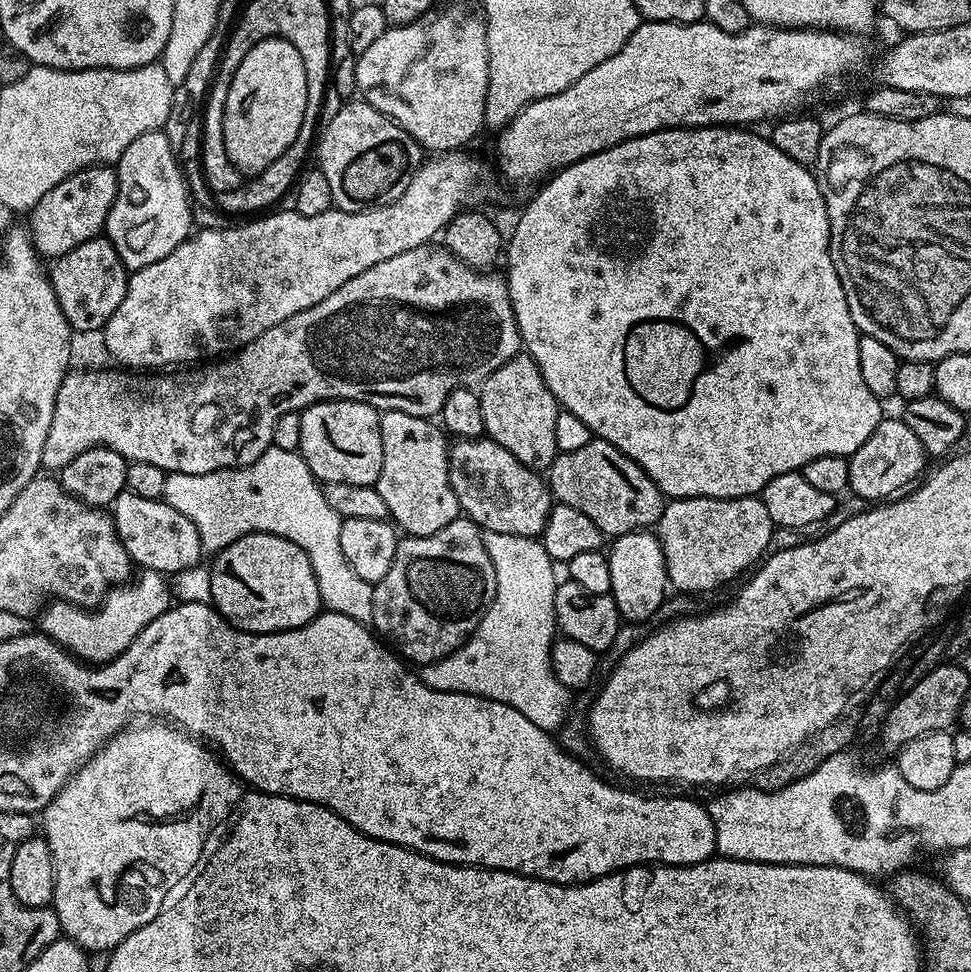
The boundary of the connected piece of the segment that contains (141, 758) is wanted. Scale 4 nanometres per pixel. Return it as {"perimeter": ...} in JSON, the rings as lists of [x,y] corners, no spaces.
{"perimeter":[[[140,722],[140,723],[148,723],[148,724],[140,724],[140,725],[138,725],[138,726],[137,726],[137,728],[132,728],[132,727],[133,727],[133,726],[125,726],[125,727],[123,727],[123,728],[121,728],[121,730],[120,730],[120,732],[119,732],[119,733],[118,733],[118,734],[117,734],[117,735],[116,735],[116,736],[111,736],[111,738],[110,738],[110,739],[108,739],[108,741],[107,741],[107,742],[106,742],[106,743],[105,743],[105,744],[104,744],[104,745],[103,745],[103,746],[101,746],[101,747],[100,747],[100,749],[98,749],[98,750],[97,750],[97,752],[96,752],[96,753],[95,753],[95,754],[94,754],[94,755],[93,755],[93,756],[92,756],[92,757],[90,757],[90,758],[89,758],[89,760],[88,760],[88,761],[87,761],[87,762],[86,762],[86,763],[85,763],[85,764],[83,764],[83,766],[82,766],[82,767],[80,767],[80,768],[79,768],[79,769],[78,769],[78,771],[76,771],[76,772],[75,772],[75,774],[73,774],[73,775],[72,775],[72,777],[71,777],[71,778],[70,778],[70,779],[68,779],[68,781],[66,781],[66,782],[65,782],[65,783],[64,783],[64,785],[63,785],[63,786],[62,786],[62,790],[61,790],[61,791],[60,791],[60,793],[58,793],[58,795],[57,795],[57,796],[56,796],[56,797],[54,797],[54,799],[53,799],[53,800],[52,800],[52,801],[50,801],[50,802],[49,802],[49,803],[48,803],[48,804],[47,804],[47,805],[46,805],[46,807],[45,807],[45,808],[44,808],[44,810],[43,810],[43,813],[42,813],[42,819],[44,819],[44,829],[42,829],[42,835],[43,835],[43,837],[44,837],[44,840],[45,840],[45,842],[47,842],[47,844],[48,844],[48,845],[49,845],[49,846],[50,846],[50,854],[51,854],[51,855],[52,855],[52,861],[53,861],[53,862],[54,862],[54,894],[53,894],[53,895],[52,895],[52,902],[51,902],[51,907],[53,907],[53,908],[55,908],[55,909],[56,909],[56,913],[57,913],[57,914],[58,914],[58,922],[59,922],[59,923],[60,923],[60,930],[61,930],[61,933],[63,933],[63,935],[64,935],[64,936],[65,936],[65,937],[67,937],[67,939],[70,939],[70,940],[72,940],[72,941],[73,941],[73,942],[75,942],[75,944],[77,944],[77,945],[78,945],[78,946],[79,946],[79,948],[82,948],[82,949],[84,949],[84,951],[85,951],[85,952],[87,952],[87,953],[89,953],[89,954],[95,954],[95,952],[101,952],[101,954],[107,954],[107,953],[109,953],[109,952],[111,952],[111,951],[112,951],[112,949],[114,949],[114,948],[116,948],[116,947],[117,947],[117,946],[118,946],[118,945],[119,945],[119,944],[120,944],[120,943],[121,943],[121,942],[123,942],[123,940],[125,940],[125,938],[127,938],[127,937],[128,937],[128,936],[129,936],[129,935],[130,935],[130,934],[134,934],[134,930],[138,930],[138,929],[139,929],[139,928],[141,928],[141,927],[142,927],[142,926],[146,926],[146,922],[150,922],[150,921],[151,921],[151,920],[152,920],[152,919],[154,919],[154,918],[155,918],[155,917],[156,917],[156,915],[157,915],[157,914],[159,914],[159,913],[160,913],[160,909],[161,909],[161,908],[163,908],[163,907],[165,907],[165,904],[166,904],[166,901],[167,901],[167,900],[168,900],[168,899],[169,899],[169,897],[168,897],[168,898],[167,898],[167,896],[168,896],[168,891],[170,891],[170,890],[171,890],[171,888],[176,888],[176,887],[178,887],[178,888],[177,888],[177,889],[179,889],[179,888],[180,888],[180,887],[181,887],[181,885],[183,885],[183,884],[184,884],[184,883],[185,883],[185,881],[187,881],[187,880],[188,880],[188,879],[189,879],[189,877],[191,877],[191,876],[192,876],[192,875],[193,875],[193,873],[195,873],[195,872],[196,872],[196,871],[197,871],[197,868],[198,868],[198,865],[199,865],[199,864],[200,864],[200,863],[201,863],[201,860],[202,860],[202,857],[203,857],[203,856],[204,856],[204,855],[205,855],[205,852],[204,852],[204,843],[206,843],[206,842],[207,842],[207,840],[208,840],[208,835],[210,835],[210,834],[211,834],[211,832],[212,832],[212,831],[214,831],[214,830],[215,830],[215,828],[216,828],[216,827],[218,827],[218,826],[219,826],[219,824],[220,824],[220,823],[222,823],[222,822],[223,822],[223,820],[224,820],[224,819],[226,819],[226,820],[225,820],[225,821],[227,821],[227,820],[228,820],[228,819],[229,819],[229,817],[231,817],[231,816],[232,816],[232,815],[233,815],[233,812],[234,812],[234,809],[235,809],[235,807],[236,807],[236,805],[237,805],[237,804],[239,804],[239,803],[240,803],[240,801],[241,801],[241,799],[242,799],[242,791],[241,791],[241,792],[240,792],[240,788],[241,788],[241,789],[242,789],[242,781],[241,781],[241,779],[240,779],[240,777],[239,777],[239,776],[237,776],[237,775],[236,775],[236,773],[235,773],[235,772],[233,772],[233,771],[232,771],[232,769],[231,769],[231,768],[229,768],[229,767],[228,767],[228,765],[227,765],[227,763],[225,763],[225,761],[224,761],[224,760],[223,760],[223,759],[221,759],[221,757],[220,757],[220,756],[219,756],[219,755],[217,755],[217,753],[216,753],[216,752],[215,752],[215,751],[213,751],[213,749],[212,749],[212,748],[211,748],[211,747],[209,747],[209,745],[208,745],[208,744],[207,744],[207,743],[204,743],[204,742],[201,742],[201,741],[200,741],[200,740],[199,740],[199,739],[197,739],[197,737],[195,737],[195,736],[193,736],[193,735],[191,735],[191,734],[189,734],[189,733],[187,733],[187,732],[185,732],[185,731],[183,731],[183,730],[181,730],[181,729],[179,729],[179,728],[177,728],[177,727],[175,727],[175,726],[173,726],[173,725],[172,725],[172,724],[171,724],[171,723],[168,723],[168,722]]]}

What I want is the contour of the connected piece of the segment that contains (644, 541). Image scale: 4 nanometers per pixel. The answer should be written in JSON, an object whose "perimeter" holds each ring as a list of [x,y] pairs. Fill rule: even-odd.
{"perimeter":[[[648,530],[627,532],[625,536],[615,537],[611,544],[606,552],[610,562],[610,595],[618,606],[621,621],[640,624],[663,606],[664,595],[670,592],[660,537]]]}

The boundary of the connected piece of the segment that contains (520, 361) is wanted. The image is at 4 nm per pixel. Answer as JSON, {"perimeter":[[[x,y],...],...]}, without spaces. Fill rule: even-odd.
{"perimeter":[[[521,354],[498,366],[498,370],[479,385],[478,393],[487,439],[510,450],[510,454],[514,454],[514,458],[518,458],[518,462],[527,468],[551,468],[558,454],[554,442],[554,422],[558,422],[562,409],[554,394],[550,394],[550,386],[546,386],[531,356]]]}

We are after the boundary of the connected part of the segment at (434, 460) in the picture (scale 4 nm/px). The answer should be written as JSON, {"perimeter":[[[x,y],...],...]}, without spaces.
{"perimeter":[[[380,412],[382,474],[378,474],[374,486],[382,494],[395,527],[408,536],[438,534],[442,526],[450,526],[461,515],[460,503],[450,486],[450,440],[432,424],[431,419],[414,414]]]}

